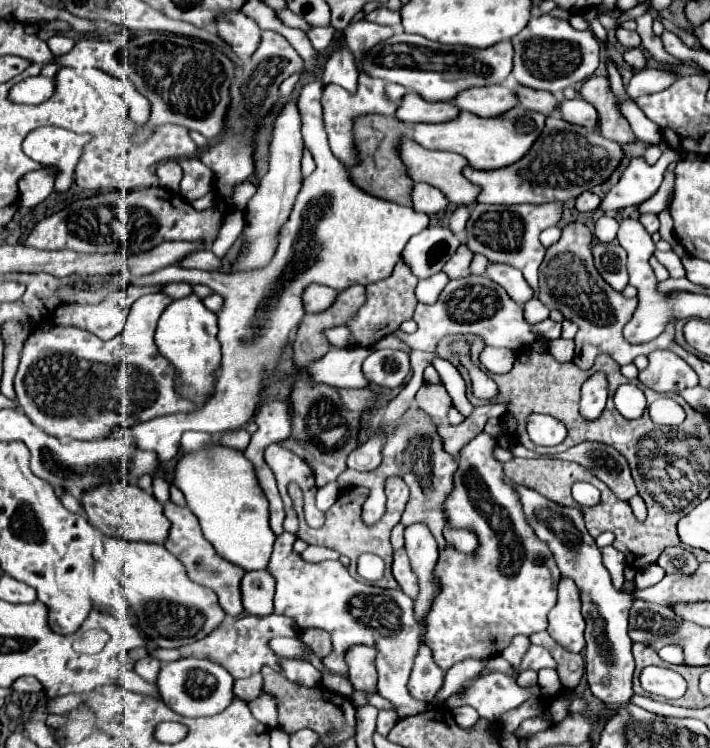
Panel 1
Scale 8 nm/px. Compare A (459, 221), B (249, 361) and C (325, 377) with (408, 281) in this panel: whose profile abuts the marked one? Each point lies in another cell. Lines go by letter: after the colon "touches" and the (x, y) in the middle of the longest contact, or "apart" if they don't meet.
A: apart
B: touches (387, 276)
C: touches (358, 347)

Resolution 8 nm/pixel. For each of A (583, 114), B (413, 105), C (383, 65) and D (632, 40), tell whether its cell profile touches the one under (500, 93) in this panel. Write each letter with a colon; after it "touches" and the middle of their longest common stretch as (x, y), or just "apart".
A: apart
B: touches (454, 105)
C: touches (478, 86)
D: apart

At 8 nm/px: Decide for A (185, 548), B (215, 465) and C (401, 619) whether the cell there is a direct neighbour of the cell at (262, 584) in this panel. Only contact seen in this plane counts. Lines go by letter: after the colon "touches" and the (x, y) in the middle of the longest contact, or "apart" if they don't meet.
A: touches (241, 594)
B: touches (256, 569)
C: touches (275, 588)

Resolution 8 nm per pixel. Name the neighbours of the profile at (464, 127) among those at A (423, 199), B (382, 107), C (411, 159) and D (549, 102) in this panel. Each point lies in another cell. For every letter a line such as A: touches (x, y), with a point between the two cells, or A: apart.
A: apart
B: apart
C: touches (438, 150)
D: touches (532, 110)

